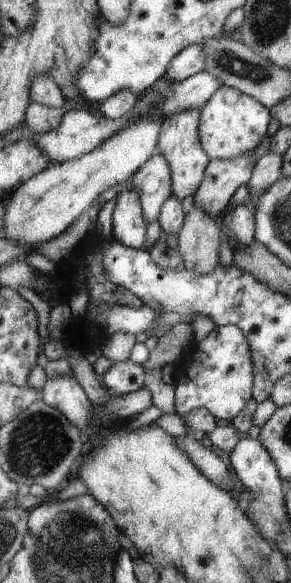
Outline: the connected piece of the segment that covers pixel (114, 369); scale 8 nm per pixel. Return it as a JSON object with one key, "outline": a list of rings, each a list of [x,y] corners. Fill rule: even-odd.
{"outline":[[[126,360],[115,362],[102,376],[104,386],[113,396],[123,396],[138,391],[145,386],[146,369],[144,364]]]}

